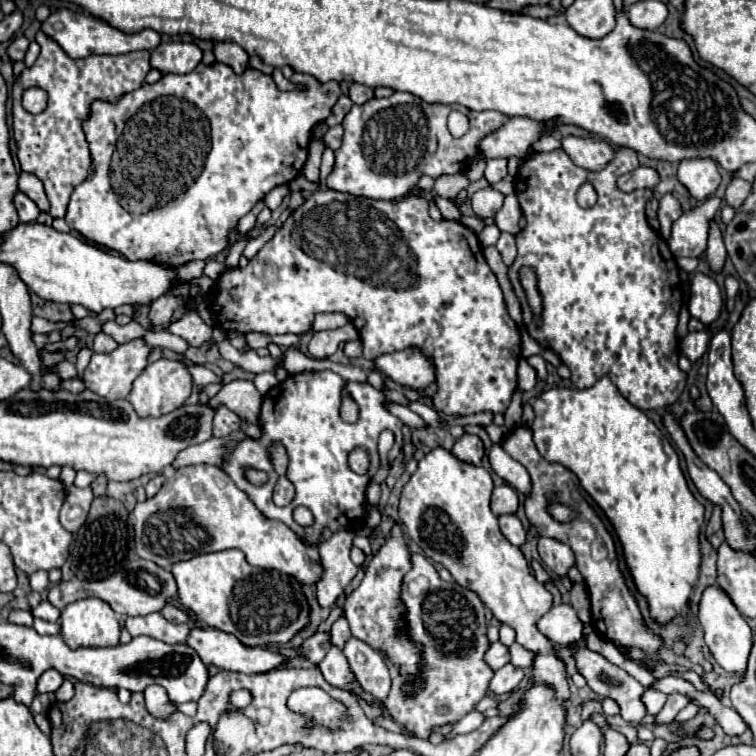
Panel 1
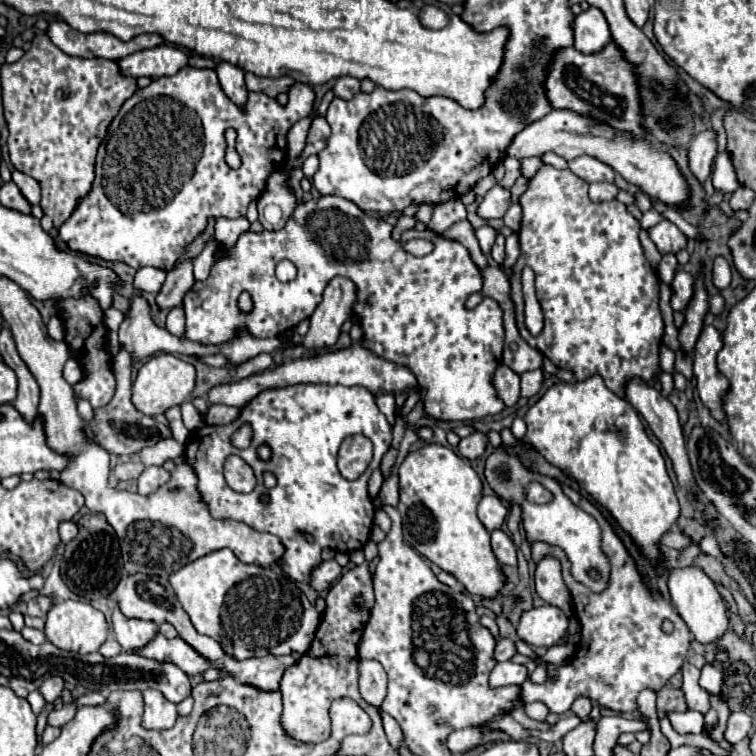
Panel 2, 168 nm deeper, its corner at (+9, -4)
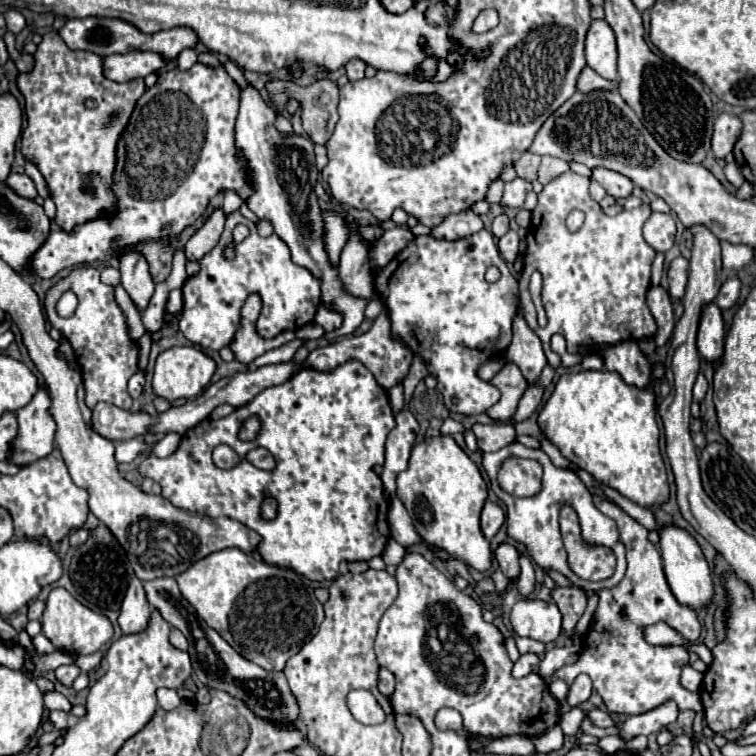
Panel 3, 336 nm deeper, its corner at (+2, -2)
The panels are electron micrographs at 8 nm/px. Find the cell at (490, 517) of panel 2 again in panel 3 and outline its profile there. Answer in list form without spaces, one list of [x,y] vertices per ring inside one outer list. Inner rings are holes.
[[[487,500],[483,510],[481,510],[481,532],[483,532],[483,536],[487,540],[491,540],[497,534],[497,530],[503,526],[503,522],[505,522],[503,508],[499,504],[493,504]]]

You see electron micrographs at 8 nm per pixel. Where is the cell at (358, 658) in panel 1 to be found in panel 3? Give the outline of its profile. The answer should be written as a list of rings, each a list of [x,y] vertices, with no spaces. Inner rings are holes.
[[[381,668],[381,672],[379,672],[379,690],[381,690],[381,694],[385,694],[385,696],[391,696],[391,694],[395,692],[395,678],[393,678],[393,674],[391,674],[389,670],[385,670],[385,668]]]

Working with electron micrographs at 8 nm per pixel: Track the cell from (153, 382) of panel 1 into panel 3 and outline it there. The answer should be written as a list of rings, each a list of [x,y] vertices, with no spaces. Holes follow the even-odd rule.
[[[175,346],[159,354],[153,370],[153,394],[161,396],[169,402],[177,398],[195,398],[199,396],[211,382],[211,376],[215,374],[215,360],[209,358],[205,352],[193,346]]]

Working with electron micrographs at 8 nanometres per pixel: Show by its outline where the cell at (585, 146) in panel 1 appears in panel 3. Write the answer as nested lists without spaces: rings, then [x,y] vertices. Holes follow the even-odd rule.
[[[595,168],[593,170],[593,178],[607,190],[609,196],[613,196],[615,200],[621,198],[629,198],[633,192],[633,182],[629,178],[625,178],[623,174],[617,174],[613,170],[605,170],[605,168]]]

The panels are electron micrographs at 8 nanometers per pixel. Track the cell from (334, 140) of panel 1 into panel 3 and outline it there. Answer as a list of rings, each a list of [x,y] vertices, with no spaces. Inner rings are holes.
[[[317,80],[303,88],[301,104],[301,122],[305,134],[315,144],[327,144],[337,124],[337,100],[339,88],[333,80]]]

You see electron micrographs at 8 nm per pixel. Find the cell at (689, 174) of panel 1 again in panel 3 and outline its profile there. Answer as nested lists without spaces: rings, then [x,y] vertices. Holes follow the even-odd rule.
[[[723,112],[717,116],[715,132],[713,132],[713,140],[711,140],[711,144],[713,144],[711,152],[715,158],[723,158],[733,150],[737,138],[741,134],[741,126],[743,124],[741,124],[739,116],[735,116],[735,114]]]

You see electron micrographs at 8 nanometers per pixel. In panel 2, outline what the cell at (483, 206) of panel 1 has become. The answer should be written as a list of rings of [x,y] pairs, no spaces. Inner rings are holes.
[[[494,186],[478,204],[478,216],[484,220],[502,218],[510,206],[510,192],[506,188]]]

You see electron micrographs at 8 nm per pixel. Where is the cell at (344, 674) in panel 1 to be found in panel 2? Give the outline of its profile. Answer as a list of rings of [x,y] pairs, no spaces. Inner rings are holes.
[[[380,710],[380,718],[382,718],[382,726],[384,726],[384,732],[386,732],[386,736],[388,736],[388,742],[394,746],[394,748],[398,748],[404,740],[402,740],[402,730],[400,730],[400,726],[398,726],[398,722],[394,720],[394,718],[390,718],[386,712],[382,712]]]

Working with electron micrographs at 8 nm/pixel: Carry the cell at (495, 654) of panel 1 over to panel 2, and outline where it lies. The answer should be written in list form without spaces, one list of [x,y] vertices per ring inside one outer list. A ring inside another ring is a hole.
[[[502,638],[502,640],[498,640],[498,644],[496,644],[496,648],[494,648],[492,658],[494,658],[496,662],[506,662],[506,660],[510,660],[514,654],[516,654],[514,642],[512,642],[512,640]]]

